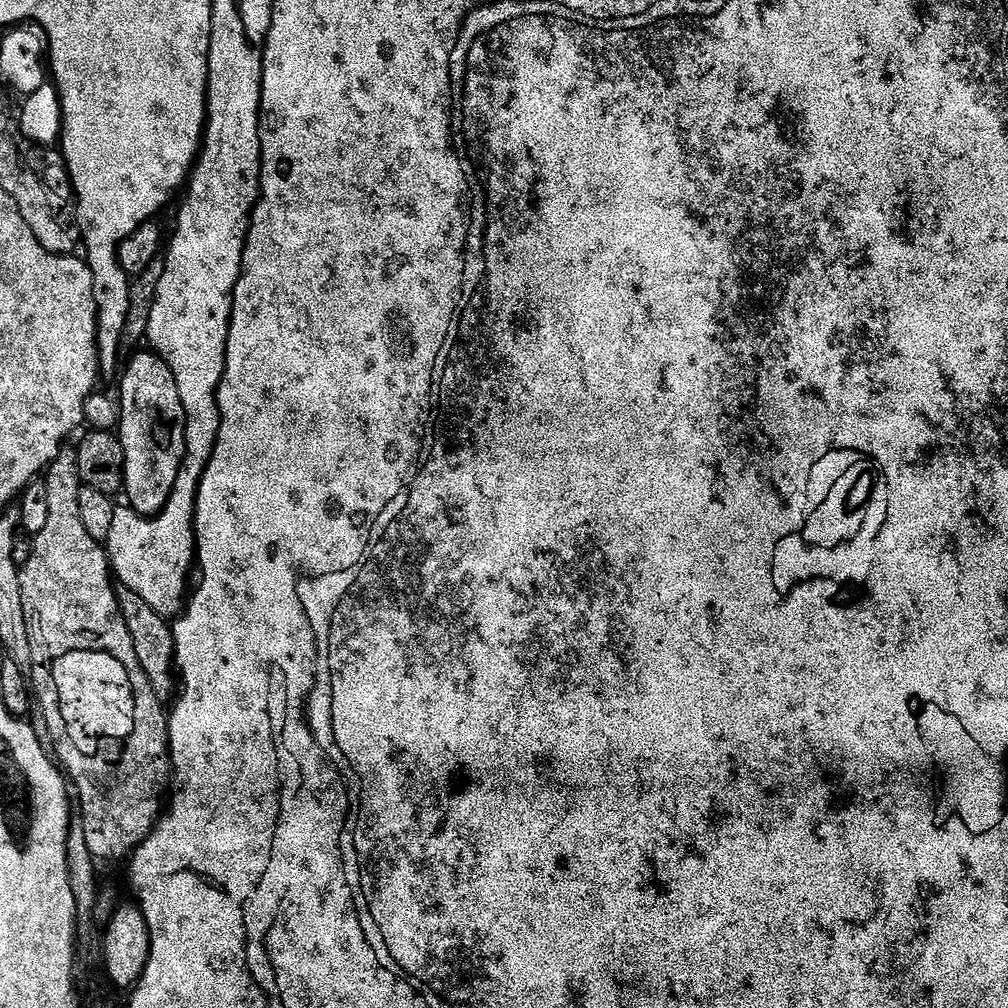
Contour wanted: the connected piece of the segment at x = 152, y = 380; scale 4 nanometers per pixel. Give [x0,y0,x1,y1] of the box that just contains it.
[118,350,186,517]

